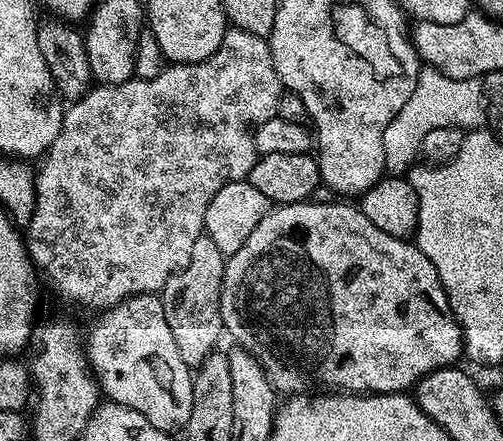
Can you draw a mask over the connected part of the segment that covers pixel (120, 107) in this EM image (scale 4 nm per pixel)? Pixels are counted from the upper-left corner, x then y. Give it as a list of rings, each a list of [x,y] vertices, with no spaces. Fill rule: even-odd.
[[[234,27],[228,28],[227,34],[221,39],[221,47],[217,47],[217,51],[213,55],[209,55],[209,59],[205,59],[201,63],[193,63],[192,65],[176,65],[168,64],[161,71],[161,75],[157,75],[153,79],[132,79],[121,83],[120,85],[99,85],[92,88],[79,100],[72,100],[70,104],[64,108],[63,122],[61,123],[61,131],[57,135],[57,139],[53,141],[47,149],[45,156],[42,158],[41,164],[38,166],[35,175],[35,210],[33,211],[33,219],[25,227],[25,244],[27,254],[31,257],[31,263],[35,266],[40,274],[47,276],[47,281],[64,297],[67,301],[72,301],[75,305],[84,305],[87,309],[95,309],[94,311],[102,311],[111,308],[111,306],[123,301],[126,297],[135,297],[138,293],[153,293],[158,294],[164,287],[167,286],[167,280],[178,274],[179,270],[185,267],[185,263],[189,263],[189,255],[193,252],[193,243],[197,243],[197,239],[204,236],[205,213],[209,208],[209,203],[212,202],[217,191],[221,191],[226,184],[234,181],[246,181],[251,176],[253,167],[257,160],[255,152],[255,132],[257,127],[261,127],[261,123],[265,123],[269,119],[273,119],[279,111],[279,100],[285,92],[283,84],[279,82],[277,75],[277,67],[273,67],[273,55],[268,38],[258,37],[257,35],[249,35],[249,31],[241,31]]]

